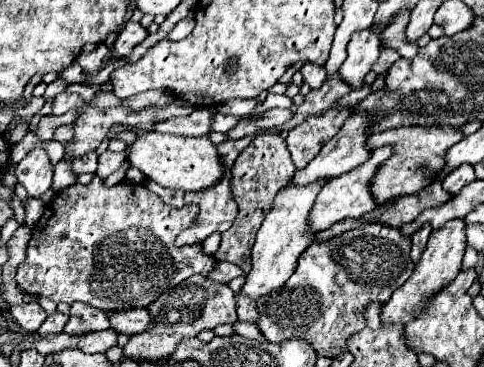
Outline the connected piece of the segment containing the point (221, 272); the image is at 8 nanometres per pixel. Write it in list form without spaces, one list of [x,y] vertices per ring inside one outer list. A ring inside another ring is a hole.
[[[216,262],[214,270],[208,274],[208,278],[214,280],[214,282],[228,284],[230,280],[234,280],[234,278],[238,278],[238,276],[242,276],[242,274],[244,274],[244,272],[242,272],[238,266],[230,264],[230,262]]]

